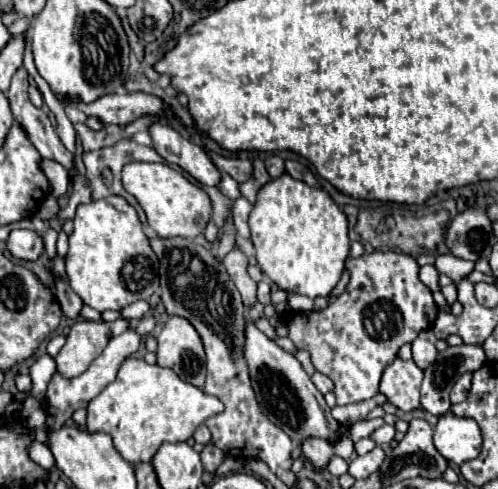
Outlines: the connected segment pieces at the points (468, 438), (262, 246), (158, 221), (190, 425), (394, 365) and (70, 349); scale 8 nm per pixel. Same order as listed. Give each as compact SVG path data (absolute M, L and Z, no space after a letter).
M444 413L434 427L434 445L450 463L462 465L480 453L480 427L474 419Z
M282 173L260 189L248 225L260 269L282 289L314 299L326 297L336 287L350 253L348 219L322 187L310 187Z
M134 161L124 165L122 169L122 183L124 189L136 197L138 205L146 213L148 225L160 235L160 237L188 237L194 239L200 235L210 221L210 199L206 191L192 181L188 181L180 171L174 171L166 163L144 163Z
M128 357L114 379L98 397L88 403L86 431L88 433L108 433L114 439L118 453L130 463L150 461L152 453L162 443L188 441L198 425L208 417L224 411L220 399L206 395L202 389L188 385L172 373L158 365L148 365L144 359Z
M396 357L382 373L380 393L386 395L394 407L412 411L420 407L420 381L422 371L416 367L416 363Z
M116 319L112 323L104 323L104 321L78 321L72 325L64 347L60 349L58 357L56 357L56 367L58 373L64 377L78 377L80 373L84 373L90 363L104 351L104 347L108 345L108 341L120 333L124 333L130 327L128 319Z

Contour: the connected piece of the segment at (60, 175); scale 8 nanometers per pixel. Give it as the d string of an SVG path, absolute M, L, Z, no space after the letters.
M44 161L44 173L48 173L48 181L52 185L52 195L60 197L66 193L68 189L68 171L60 169L60 165L56 165L56 161Z

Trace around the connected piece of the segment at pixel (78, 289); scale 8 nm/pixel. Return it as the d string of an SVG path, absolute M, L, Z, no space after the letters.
M106 197L98 201L90 201L78 205L74 217L74 231L68 235L68 253L66 253L66 277L74 293L92 309L122 309L134 301L150 299L152 293L158 291L158 257L152 253L148 237L142 231L142 223L134 207L130 207L122 197Z

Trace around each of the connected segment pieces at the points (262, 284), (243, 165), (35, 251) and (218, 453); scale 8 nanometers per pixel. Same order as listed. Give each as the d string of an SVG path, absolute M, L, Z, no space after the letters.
M260 281L257 284L257 300L264 306L272 304L271 286L267 281Z
M208 151L208 157L212 159L212 163L218 167L218 171L228 173L230 177L234 177L238 183L248 179L248 173L252 173L252 163L248 159L240 159L240 157L222 157L218 153Z
M12 229L6 239L6 245L12 257L26 259L26 261L36 261L44 251L42 237L30 229Z
M208 443L208 445L204 445L204 449L202 449L202 453L200 453L200 459L202 459L202 465L204 465L204 471L208 471L208 473L214 473L216 471L216 467L224 461L224 451L222 449L218 449L216 445L212 445L212 443Z

